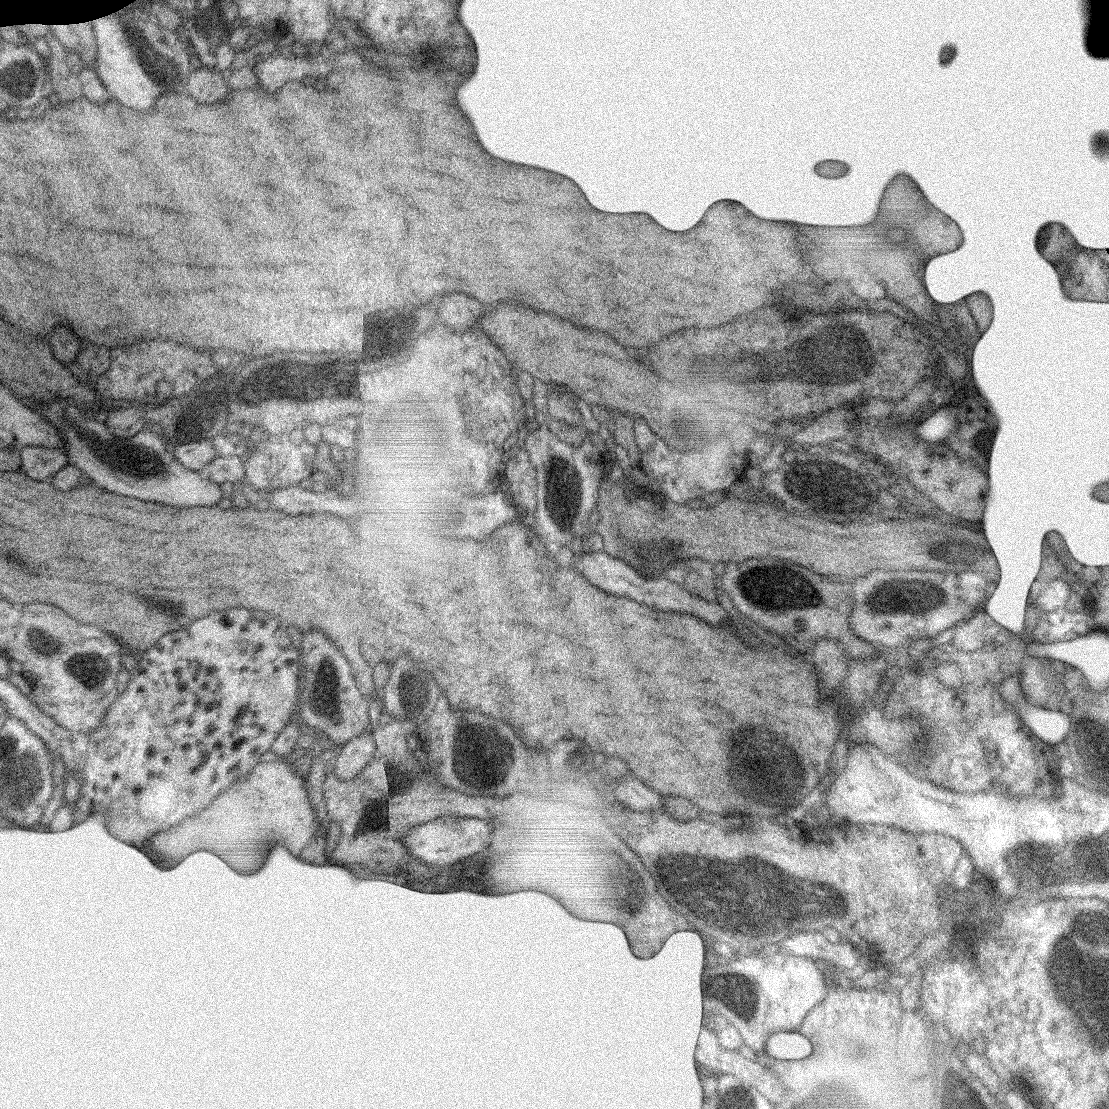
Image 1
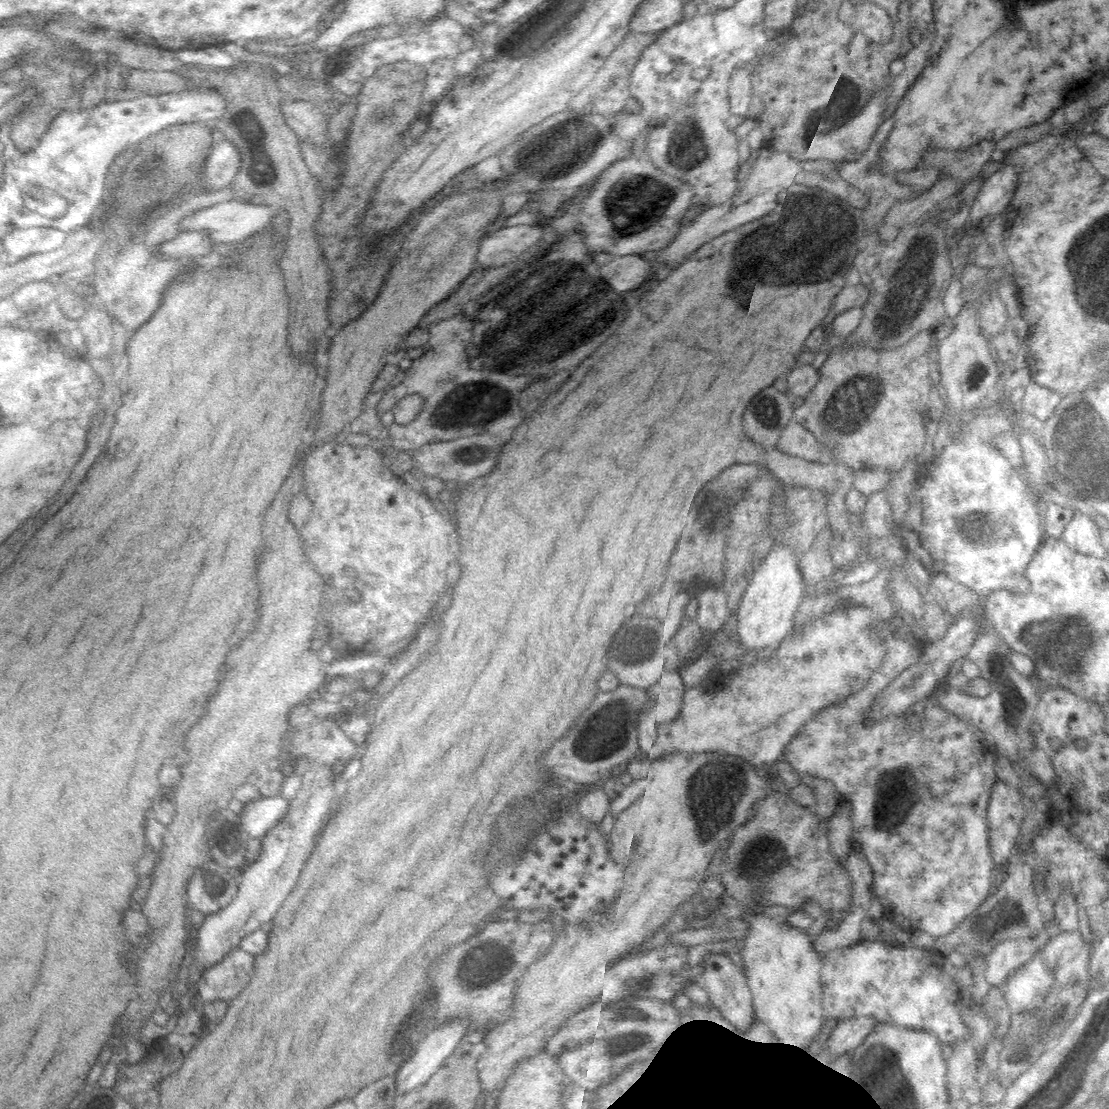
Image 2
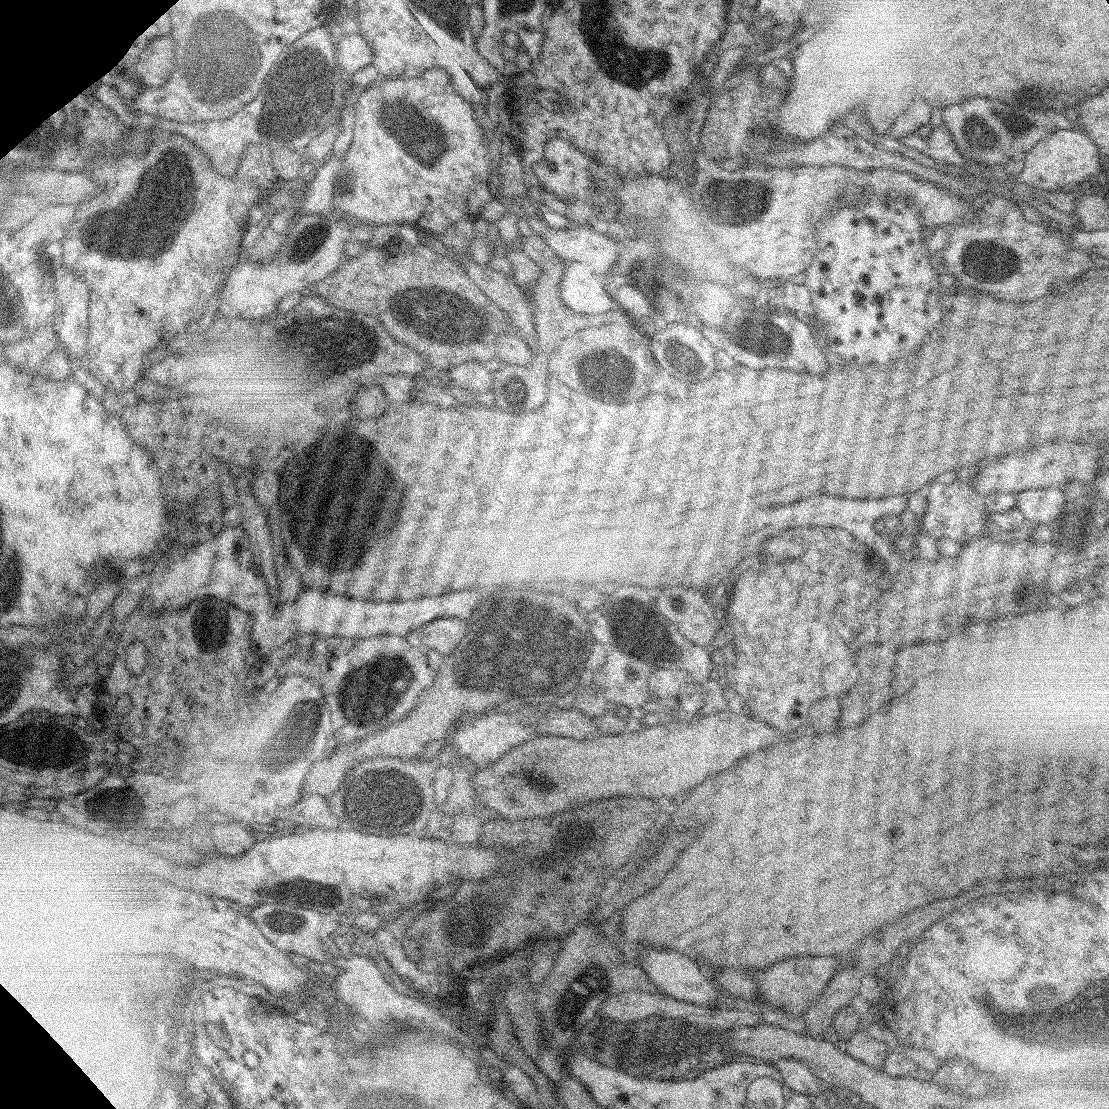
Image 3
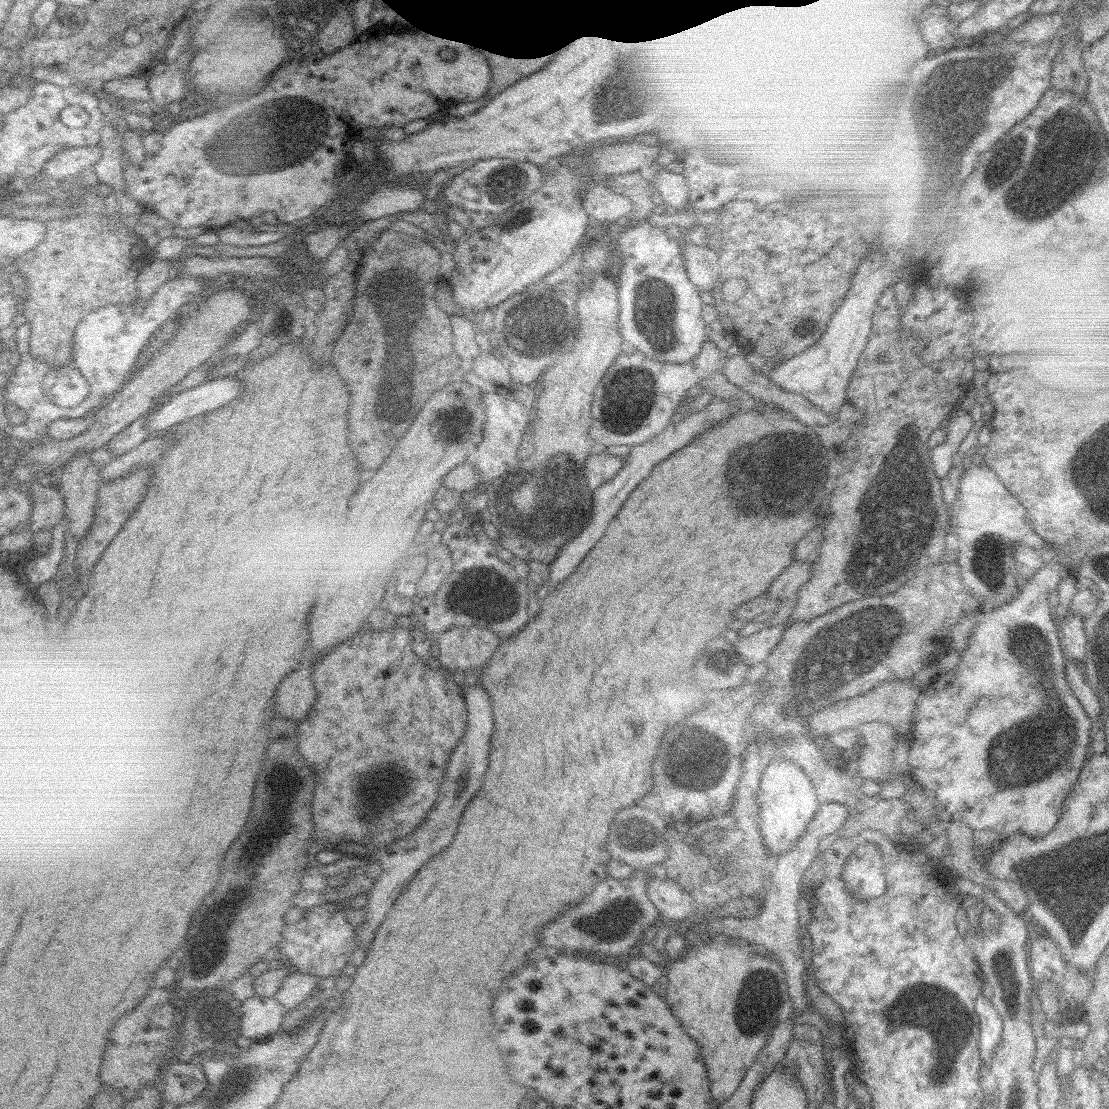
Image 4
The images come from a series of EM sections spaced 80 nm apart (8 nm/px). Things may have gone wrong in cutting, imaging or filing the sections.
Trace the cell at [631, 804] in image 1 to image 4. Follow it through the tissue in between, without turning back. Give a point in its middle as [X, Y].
[795, 578]

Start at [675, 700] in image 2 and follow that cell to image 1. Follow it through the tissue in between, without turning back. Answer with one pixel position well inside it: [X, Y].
[357, 753]

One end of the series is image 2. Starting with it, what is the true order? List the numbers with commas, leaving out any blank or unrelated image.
2, 3, 4, 1

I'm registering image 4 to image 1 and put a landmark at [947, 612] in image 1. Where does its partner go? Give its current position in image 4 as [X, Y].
[671, 278]

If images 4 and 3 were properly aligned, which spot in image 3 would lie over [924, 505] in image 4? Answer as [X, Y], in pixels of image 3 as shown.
[276, 343]

